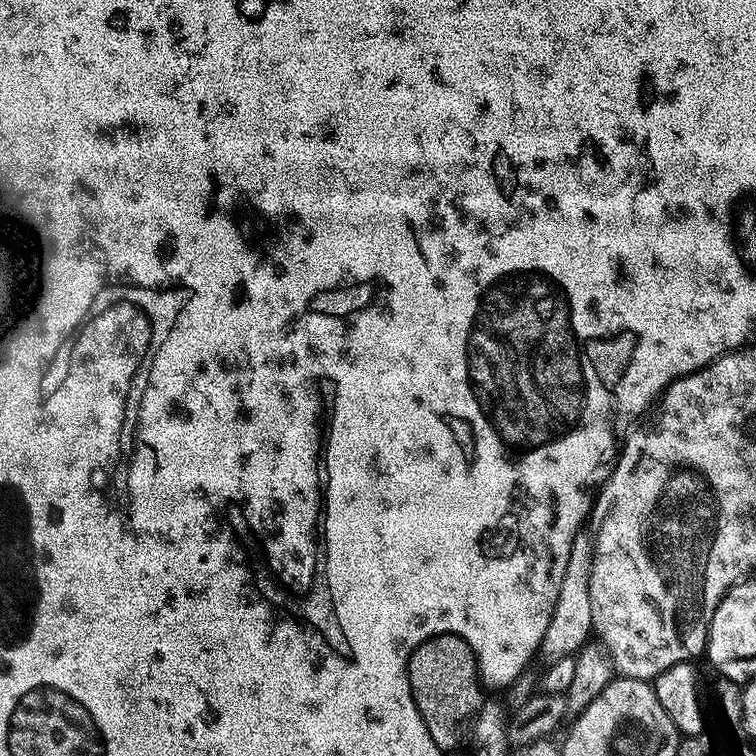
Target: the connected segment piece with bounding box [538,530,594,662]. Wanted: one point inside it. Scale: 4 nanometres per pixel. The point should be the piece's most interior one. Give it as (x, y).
(570, 628)

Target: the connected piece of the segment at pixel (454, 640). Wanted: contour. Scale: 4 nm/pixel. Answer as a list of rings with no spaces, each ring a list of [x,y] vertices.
[[[440,633],[425,640],[412,652],[408,660],[407,674],[411,696],[418,706],[424,728],[428,729],[430,738],[434,739],[434,744],[438,746],[441,753],[448,754],[448,751],[461,742],[466,720],[471,721],[479,711],[484,694],[480,688],[478,670],[480,670],[480,664],[471,646],[460,635],[452,633]]]

